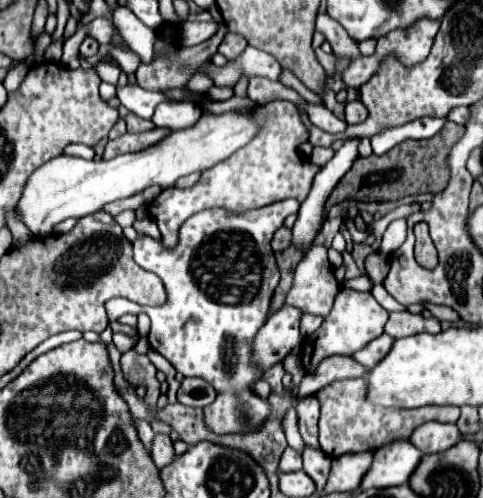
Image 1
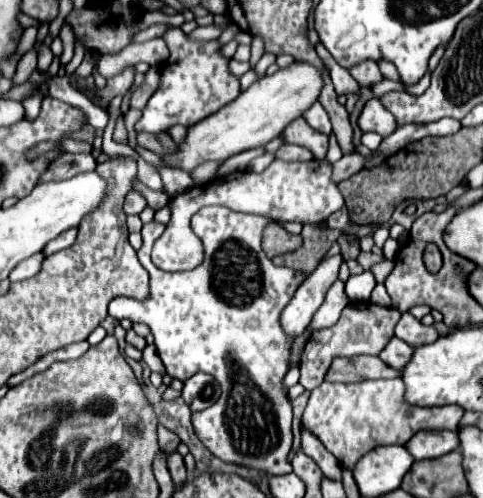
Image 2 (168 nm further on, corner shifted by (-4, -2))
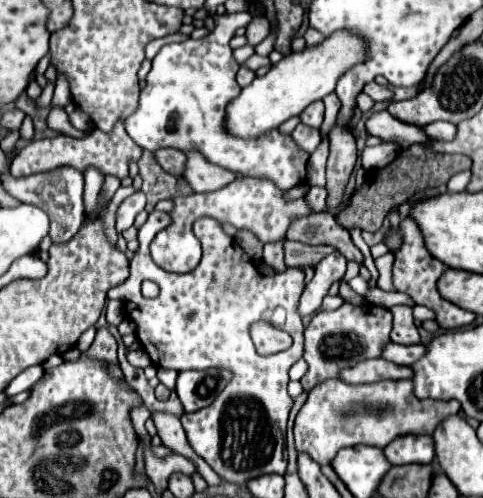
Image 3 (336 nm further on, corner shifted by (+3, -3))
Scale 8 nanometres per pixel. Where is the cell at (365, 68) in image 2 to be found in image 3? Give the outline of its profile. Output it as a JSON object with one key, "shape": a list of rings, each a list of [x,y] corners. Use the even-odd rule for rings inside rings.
{"shape":[[[368,82],[364,86],[364,92],[372,98],[372,100],[392,100],[392,92],[386,86],[380,86],[376,82]]]}

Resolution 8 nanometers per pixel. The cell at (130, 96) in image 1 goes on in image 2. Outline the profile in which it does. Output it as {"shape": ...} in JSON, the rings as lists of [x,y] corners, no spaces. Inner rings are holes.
{"shape":[[[177,27],[169,29],[163,39],[169,47],[170,57],[161,66],[161,82],[157,91],[151,95],[141,119],[135,123],[137,133],[161,133],[169,131],[173,125],[195,125],[241,93],[239,79],[231,75],[229,59],[221,55],[219,41],[193,41]]]}

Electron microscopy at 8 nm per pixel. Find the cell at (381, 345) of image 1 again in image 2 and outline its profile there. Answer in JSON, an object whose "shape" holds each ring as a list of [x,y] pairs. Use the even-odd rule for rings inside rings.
{"shape":[[[393,337],[393,339],[387,343],[387,347],[383,349],[383,353],[381,353],[379,357],[381,357],[387,365],[391,365],[393,369],[403,369],[403,367],[407,365],[407,361],[411,361],[413,351],[415,351],[415,349],[413,349],[411,345],[407,345],[405,341]]]}

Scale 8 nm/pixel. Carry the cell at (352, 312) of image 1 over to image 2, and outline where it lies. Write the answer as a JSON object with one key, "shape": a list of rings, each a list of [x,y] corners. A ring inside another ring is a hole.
{"shape":[[[349,303],[333,327],[311,333],[311,339],[307,341],[301,361],[299,361],[299,369],[301,369],[299,383],[307,391],[313,391],[315,387],[319,387],[335,357],[379,355],[385,349],[387,341],[393,337],[393,329],[399,319],[401,319],[401,313],[395,307],[387,309],[387,307],[379,307],[373,303]]]}

